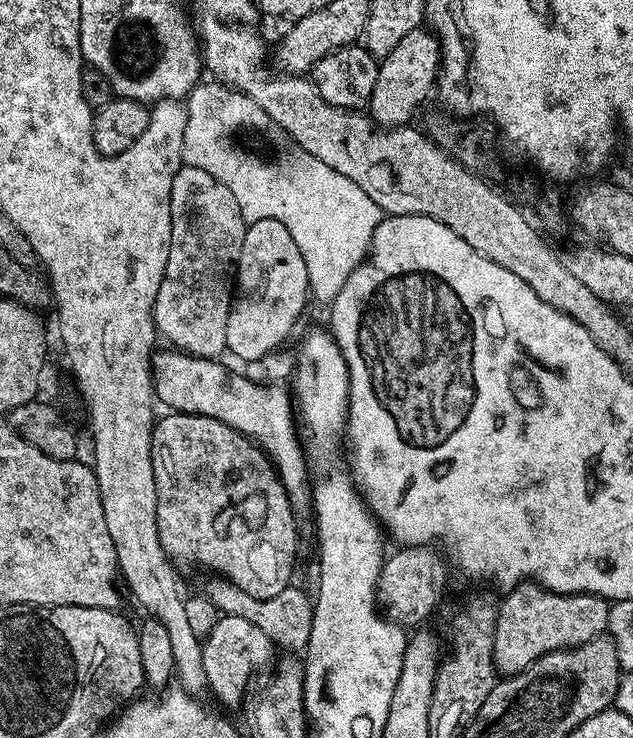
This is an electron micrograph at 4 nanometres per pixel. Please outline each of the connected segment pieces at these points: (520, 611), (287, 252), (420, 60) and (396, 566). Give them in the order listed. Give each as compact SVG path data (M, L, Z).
M525 582L511 589L496 610L494 654L492 665L501 677L516 676L548 652L577 648L591 640L601 639L608 631L609 601L601 596L579 592L567 596L549 592L538 584Z
M274 218L251 221L244 230L242 254L234 281L232 309L226 318L226 326L222 329L225 346L240 362L260 359L268 352L277 351L283 345L280 343L291 334L296 319L303 314L307 300L310 300L310 289L306 262L302 262L302 250L298 250L298 242L290 238L290 230L286 230L286 226L282 226L282 222Z
M423 27L410 30L390 54L379 61L380 69L378 70L378 82L374 82L374 94L370 101L370 115L377 125L381 128L403 128L409 123L408 120L416 112L416 104L420 104L428 96L428 91L433 91L434 85L438 80L438 69L440 67L440 42L435 38L424 40Z
M400 546L395 550L397 552L393 556L391 553L380 568L376 599L387 619L401 626L420 624L435 610L440 594L448 584L449 565L445 557L432 546Z

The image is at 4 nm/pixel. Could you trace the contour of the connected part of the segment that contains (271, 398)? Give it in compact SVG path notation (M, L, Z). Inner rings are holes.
M160 352L152 354L152 382L155 388L155 399L165 404L165 409L172 412L185 412L191 416L209 416L236 432L240 432L249 440L255 442L272 461L276 475L284 483L288 492L288 501L293 509L308 508L310 504L310 467L304 461L304 452L300 449L298 433L298 420L294 415L294 400L287 387L279 383L256 383L250 381L243 374L235 376L227 372L216 360L203 360L200 356L187 356L184 352Z

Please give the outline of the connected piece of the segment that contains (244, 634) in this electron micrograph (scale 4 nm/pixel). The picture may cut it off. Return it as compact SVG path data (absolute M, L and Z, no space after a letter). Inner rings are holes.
M221 615L217 619L214 630L210 630L210 634L203 637L202 645L202 663L206 670L207 691L213 692L225 704L225 706L223 705L225 709L239 709L246 695L244 687L247 686L252 671L255 668L266 667L268 659L270 659L269 664L273 659L272 639L266 634L262 634L262 630L258 630L258 626L246 622L246 618Z

